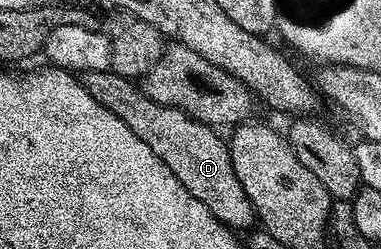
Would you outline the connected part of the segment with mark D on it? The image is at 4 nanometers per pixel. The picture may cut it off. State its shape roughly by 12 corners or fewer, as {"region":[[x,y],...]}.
{"region":[[134,80],[87,93],[230,229],[255,223],[218,132]]}

